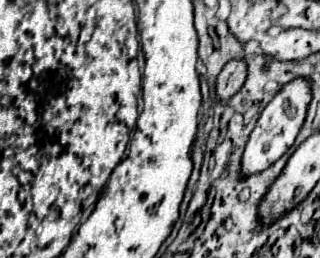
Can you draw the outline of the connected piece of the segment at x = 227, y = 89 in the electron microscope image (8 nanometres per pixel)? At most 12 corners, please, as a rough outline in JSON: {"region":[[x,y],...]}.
{"region":[[242,59],[224,65],[216,79],[216,93],[228,101],[240,91],[248,75]]}

